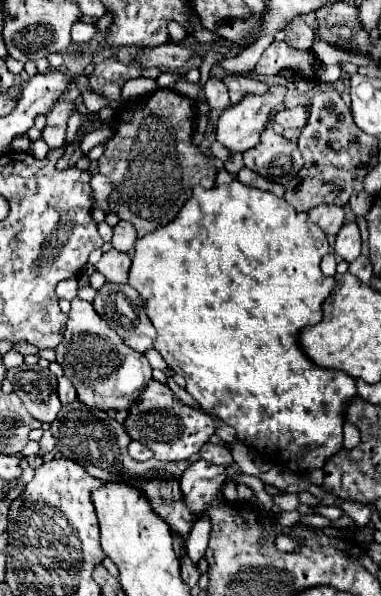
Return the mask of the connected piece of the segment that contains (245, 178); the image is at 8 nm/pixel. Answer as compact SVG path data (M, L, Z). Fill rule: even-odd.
M242 168L238 172L238 180L242 184L246 184L246 186L254 186L254 188L260 188L260 190L268 190L268 192L272 192L276 196L282 196L284 194L284 186L280 186L276 182L270 182L266 178L260 178L260 174L256 174L254 170L248 170L248 168Z

